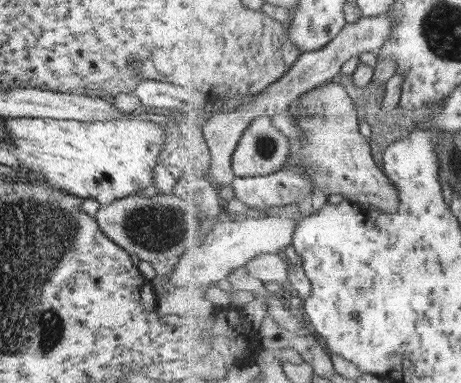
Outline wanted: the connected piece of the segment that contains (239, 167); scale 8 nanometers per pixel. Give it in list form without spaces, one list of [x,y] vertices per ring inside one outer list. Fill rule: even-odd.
[[[268,116],[257,117],[238,143],[233,171],[237,177],[268,176],[280,172],[291,155],[288,137]]]

